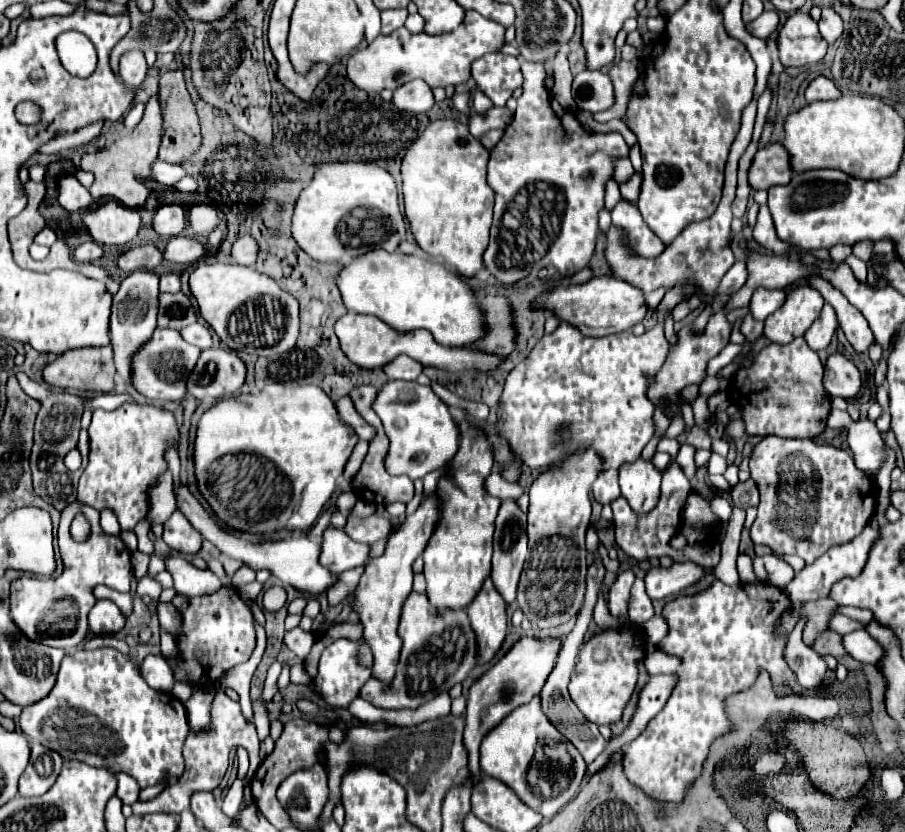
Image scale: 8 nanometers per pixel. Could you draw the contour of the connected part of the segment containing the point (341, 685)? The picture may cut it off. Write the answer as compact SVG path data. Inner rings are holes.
M337 640L323 650L313 686L327 706L347 708L369 678L371 670L357 664L357 646L349 640Z

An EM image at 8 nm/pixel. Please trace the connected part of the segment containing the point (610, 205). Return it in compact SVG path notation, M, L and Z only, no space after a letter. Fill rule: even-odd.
M615 180L607 182L609 186L605 188L605 208L611 212L615 208L617 202L621 202L621 194L619 194L619 184Z

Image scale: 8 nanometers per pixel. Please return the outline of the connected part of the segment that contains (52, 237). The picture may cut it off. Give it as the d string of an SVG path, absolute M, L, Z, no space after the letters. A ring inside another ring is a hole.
M45 226L37 236L35 236L35 244L43 244L43 246L53 246L57 240L57 234L53 228Z

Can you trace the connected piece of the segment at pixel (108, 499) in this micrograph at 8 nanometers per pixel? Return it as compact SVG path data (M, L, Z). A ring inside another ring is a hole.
M127 402L111 412L95 410L89 426L89 464L81 474L77 498L99 512L103 508L113 510L121 530L133 530L147 516L145 490L167 468L163 450L167 442L177 446L177 434L173 414L157 406Z

